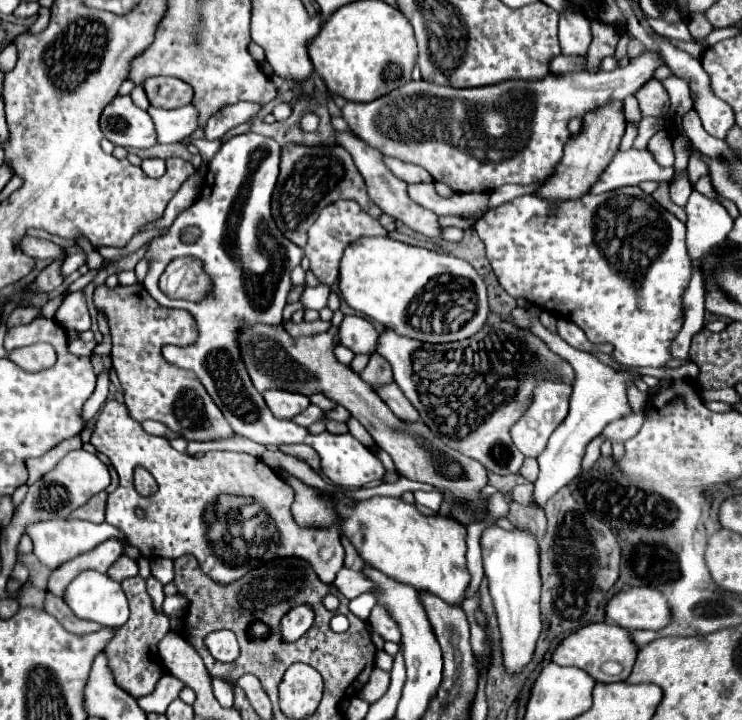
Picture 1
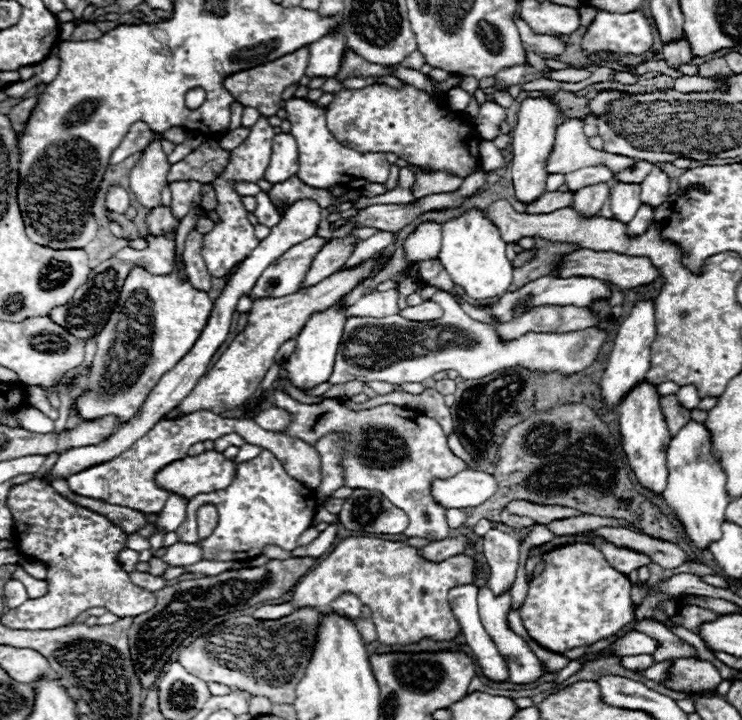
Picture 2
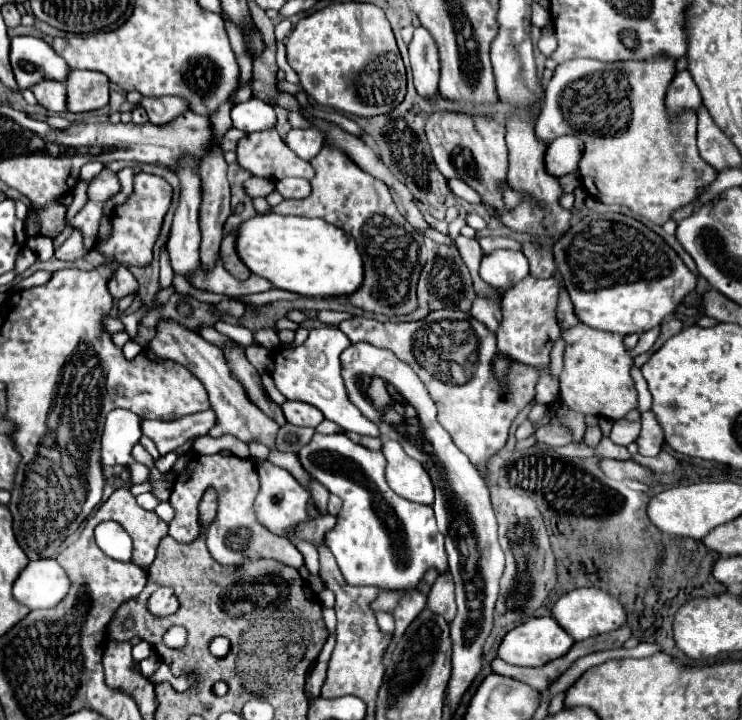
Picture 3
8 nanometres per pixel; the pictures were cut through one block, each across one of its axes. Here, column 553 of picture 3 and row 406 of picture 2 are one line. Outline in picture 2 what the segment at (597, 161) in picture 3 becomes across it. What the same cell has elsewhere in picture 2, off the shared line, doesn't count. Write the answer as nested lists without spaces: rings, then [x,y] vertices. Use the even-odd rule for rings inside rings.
[[[178,262],[168,276],[150,274],[134,266],[122,286],[118,308],[110,322],[98,334],[98,348],[88,374],[84,394],[76,408],[84,420],[106,414],[130,420],[144,404],[150,390],[168,370],[172,370],[194,346],[212,312],[212,300],[206,292],[196,290],[190,280],[180,280]]]

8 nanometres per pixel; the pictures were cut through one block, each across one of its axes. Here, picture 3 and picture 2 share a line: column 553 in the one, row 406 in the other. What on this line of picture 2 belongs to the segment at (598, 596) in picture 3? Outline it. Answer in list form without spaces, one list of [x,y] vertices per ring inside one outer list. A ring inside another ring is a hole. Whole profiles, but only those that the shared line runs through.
[[[638,300],[626,320],[620,324],[618,334],[614,338],[614,348],[608,358],[608,366],[604,370],[600,388],[602,398],[608,408],[616,408],[618,402],[624,398],[624,394],[634,388],[638,382],[646,378],[646,372],[650,368],[650,344],[656,336],[656,310],[652,300]]]

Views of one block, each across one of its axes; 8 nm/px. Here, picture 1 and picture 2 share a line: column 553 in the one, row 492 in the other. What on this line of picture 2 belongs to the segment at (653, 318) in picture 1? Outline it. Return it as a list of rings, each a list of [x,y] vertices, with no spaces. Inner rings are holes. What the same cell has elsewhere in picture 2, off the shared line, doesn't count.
[[[264,450],[258,458],[240,462],[236,468],[236,476],[226,490],[206,492],[190,498],[186,522],[176,530],[180,542],[198,542],[198,522],[196,510],[204,504],[212,504],[218,510],[218,526],[216,530],[202,540],[204,560],[248,560],[262,554],[266,544],[276,544],[284,550],[294,550],[298,546],[300,534],[310,528],[316,512],[314,490],[306,488],[298,480],[290,478],[278,458]]]

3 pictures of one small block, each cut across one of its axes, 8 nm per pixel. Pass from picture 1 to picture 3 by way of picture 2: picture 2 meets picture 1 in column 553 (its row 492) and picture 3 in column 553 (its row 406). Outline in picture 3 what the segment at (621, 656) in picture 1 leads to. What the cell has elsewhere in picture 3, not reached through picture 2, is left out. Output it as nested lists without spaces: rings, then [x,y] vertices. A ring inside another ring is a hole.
[[[546,616],[546,618],[528,620],[516,626],[514,630],[510,630],[498,648],[498,656],[504,662],[514,664],[514,666],[534,666],[536,668],[536,666],[544,666],[550,660],[564,656],[572,646],[574,646],[574,638],[570,638],[570,634],[566,634],[566,630],[554,618]]]

